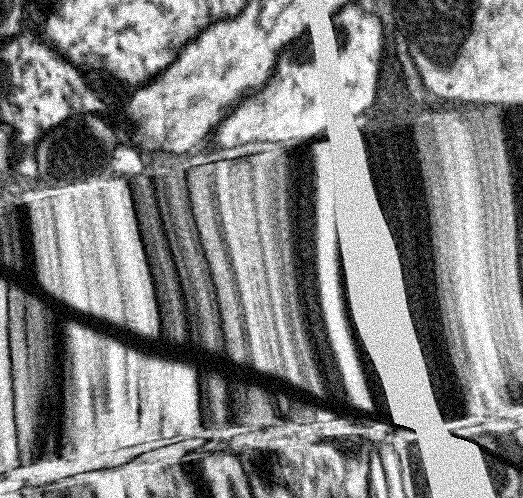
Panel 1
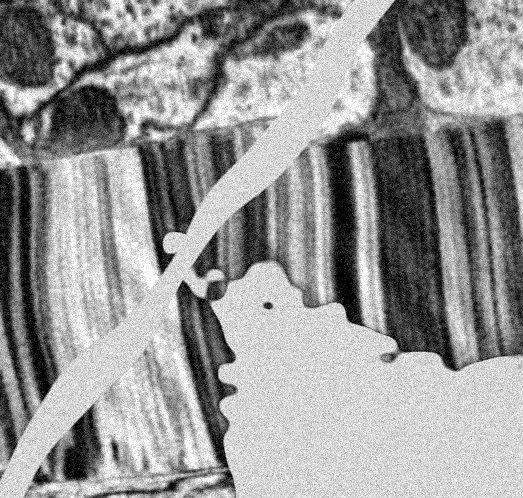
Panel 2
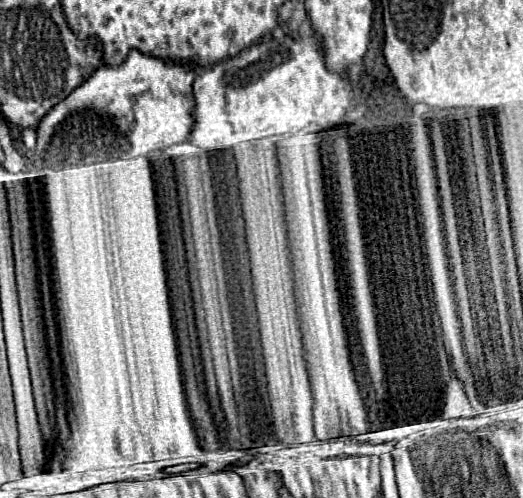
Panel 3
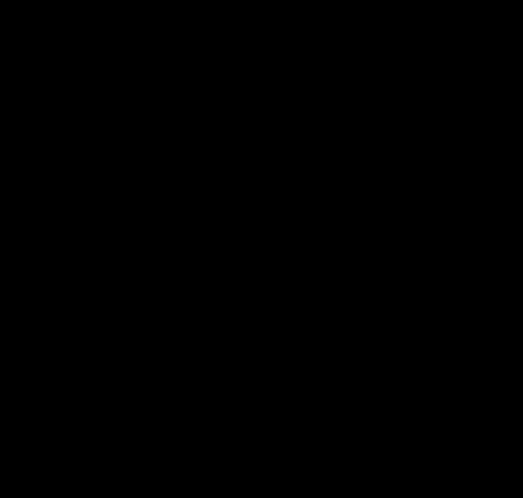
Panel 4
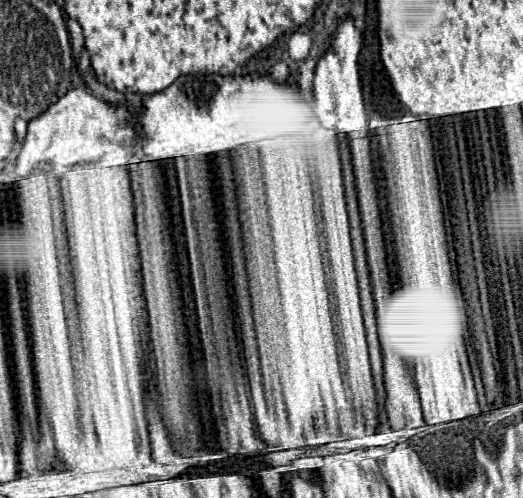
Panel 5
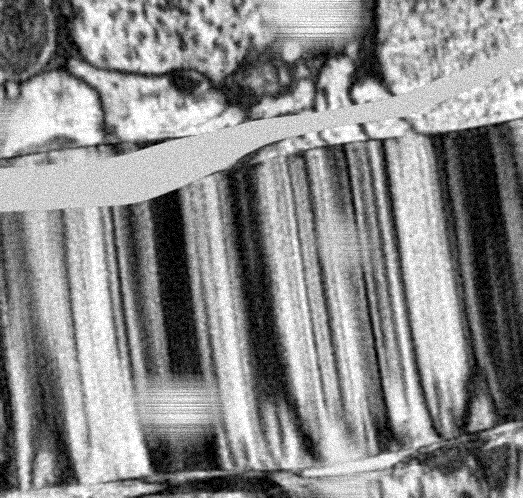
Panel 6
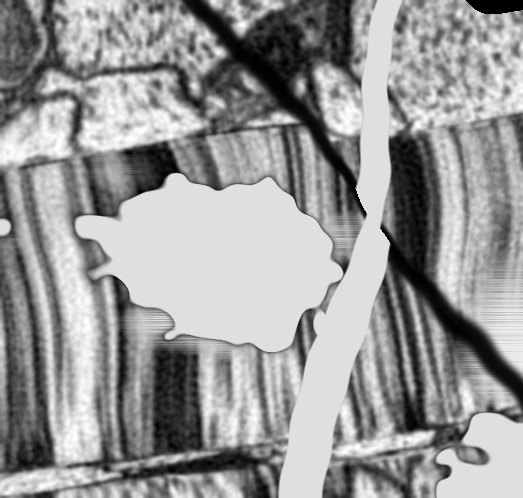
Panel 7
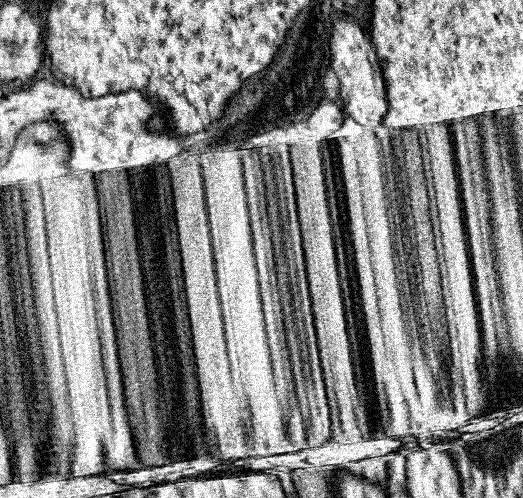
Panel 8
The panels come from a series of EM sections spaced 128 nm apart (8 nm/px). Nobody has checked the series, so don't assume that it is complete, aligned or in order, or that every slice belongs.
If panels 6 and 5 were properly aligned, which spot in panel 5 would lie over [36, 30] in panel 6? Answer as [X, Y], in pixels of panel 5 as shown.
[44, 64]

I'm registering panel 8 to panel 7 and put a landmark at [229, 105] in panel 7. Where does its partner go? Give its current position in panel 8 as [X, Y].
[233, 125]

